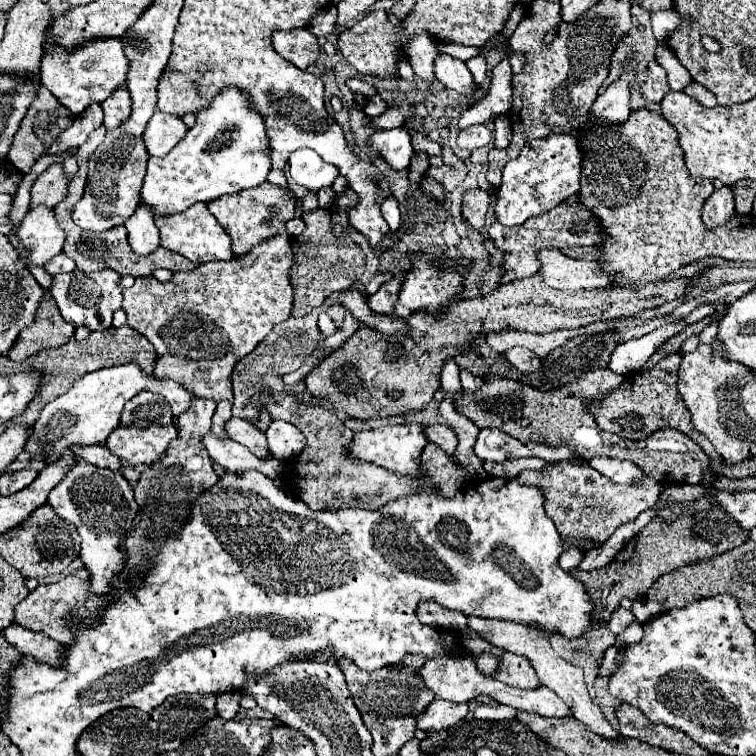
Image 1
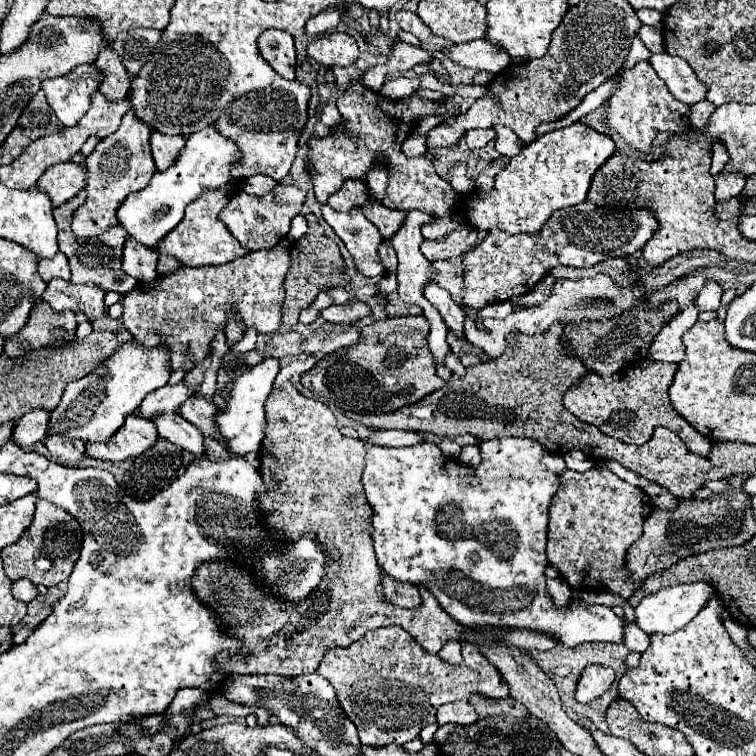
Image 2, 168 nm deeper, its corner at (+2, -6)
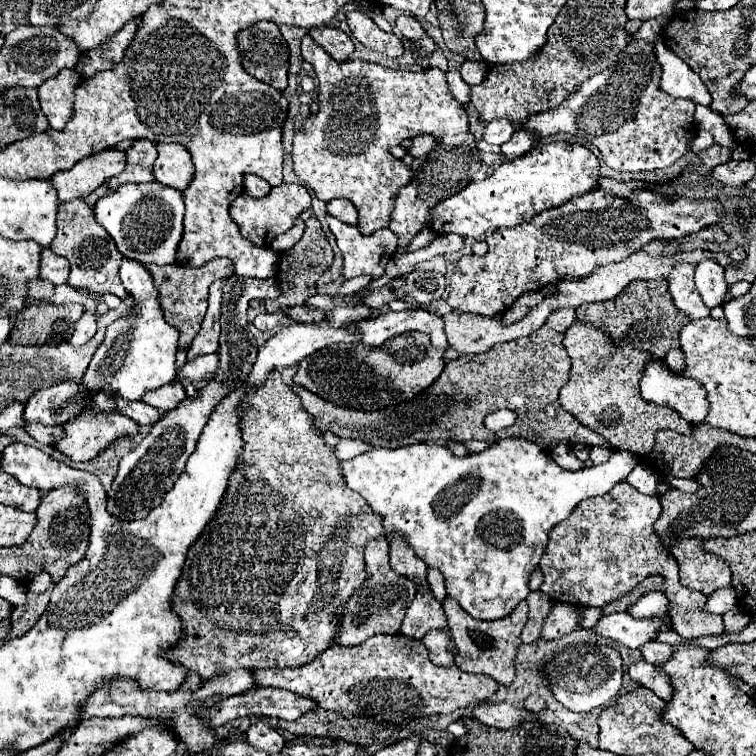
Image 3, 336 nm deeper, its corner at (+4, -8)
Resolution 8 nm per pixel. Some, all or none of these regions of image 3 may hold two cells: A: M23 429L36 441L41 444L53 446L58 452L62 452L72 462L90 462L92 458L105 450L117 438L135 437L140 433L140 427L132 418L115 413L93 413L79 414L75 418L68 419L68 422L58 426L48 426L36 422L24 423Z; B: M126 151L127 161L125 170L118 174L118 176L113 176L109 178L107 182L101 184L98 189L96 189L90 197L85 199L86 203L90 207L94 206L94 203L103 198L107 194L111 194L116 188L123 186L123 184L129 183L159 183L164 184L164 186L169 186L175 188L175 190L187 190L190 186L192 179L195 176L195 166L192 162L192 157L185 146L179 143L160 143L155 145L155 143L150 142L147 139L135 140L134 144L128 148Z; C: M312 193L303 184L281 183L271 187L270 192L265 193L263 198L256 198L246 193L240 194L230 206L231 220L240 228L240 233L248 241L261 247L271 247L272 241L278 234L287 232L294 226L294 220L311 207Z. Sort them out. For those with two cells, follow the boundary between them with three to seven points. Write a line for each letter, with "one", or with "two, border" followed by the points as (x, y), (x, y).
A: two, border (63, 425), (63, 435), (51, 445)
B: two, border (157, 145), (156, 156), (152, 166), (156, 181)
C: one

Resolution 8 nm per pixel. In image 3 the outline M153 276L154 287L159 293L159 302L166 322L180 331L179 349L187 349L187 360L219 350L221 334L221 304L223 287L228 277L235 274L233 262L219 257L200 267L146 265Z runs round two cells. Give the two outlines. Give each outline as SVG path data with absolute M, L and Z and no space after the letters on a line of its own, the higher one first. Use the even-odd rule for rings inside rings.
M219 257L200 267L146 265L153 276L154 287L159 293L159 302L164 311L166 322L180 331L179 349L190 347L190 343L200 331L200 326L208 307L209 289L215 280L221 280L235 274L233 262L229 258Z
M227 278L215 280L209 289L207 312L202 320L200 331L187 349L187 360L219 350L219 337L221 334L221 304L223 299L223 287Z

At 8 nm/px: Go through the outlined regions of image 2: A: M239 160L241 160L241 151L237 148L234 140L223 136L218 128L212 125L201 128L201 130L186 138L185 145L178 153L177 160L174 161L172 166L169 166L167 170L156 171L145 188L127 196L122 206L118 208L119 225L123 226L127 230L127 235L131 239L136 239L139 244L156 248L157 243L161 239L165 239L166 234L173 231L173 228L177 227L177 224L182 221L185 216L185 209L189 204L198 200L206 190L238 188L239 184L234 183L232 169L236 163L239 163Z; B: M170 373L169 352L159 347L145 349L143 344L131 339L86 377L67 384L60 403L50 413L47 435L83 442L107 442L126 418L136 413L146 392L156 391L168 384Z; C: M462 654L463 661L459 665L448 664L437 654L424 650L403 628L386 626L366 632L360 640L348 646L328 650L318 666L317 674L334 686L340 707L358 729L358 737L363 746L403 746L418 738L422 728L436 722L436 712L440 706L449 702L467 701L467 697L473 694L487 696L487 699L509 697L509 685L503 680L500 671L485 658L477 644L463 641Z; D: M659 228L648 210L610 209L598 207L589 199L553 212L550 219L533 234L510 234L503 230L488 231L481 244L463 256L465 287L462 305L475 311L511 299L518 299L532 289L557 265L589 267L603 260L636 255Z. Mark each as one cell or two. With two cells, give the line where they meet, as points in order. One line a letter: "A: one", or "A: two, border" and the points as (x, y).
A: one
B: one
C: one
D: one

